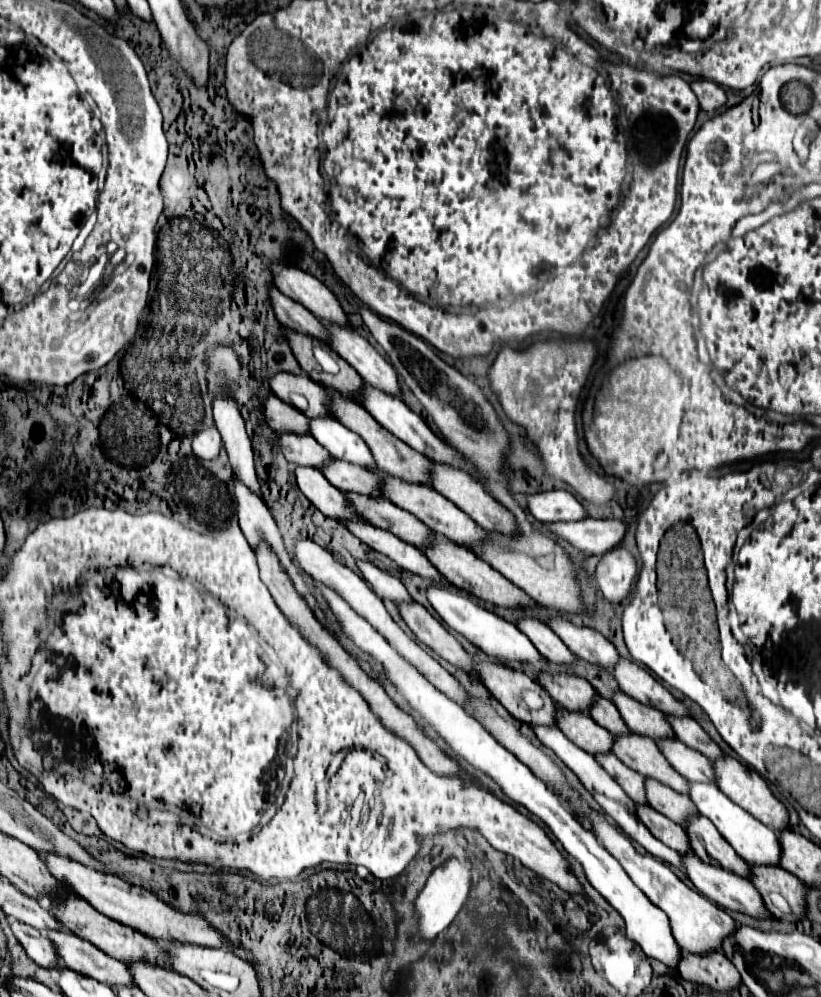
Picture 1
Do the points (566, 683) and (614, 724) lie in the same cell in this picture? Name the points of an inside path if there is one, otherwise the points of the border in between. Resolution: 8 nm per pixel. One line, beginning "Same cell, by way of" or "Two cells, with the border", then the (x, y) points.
Two cells, with the border (586, 713), (586, 711), (589, 709), (589, 706), (592, 704), (593, 698), (595, 698), (596, 694)

